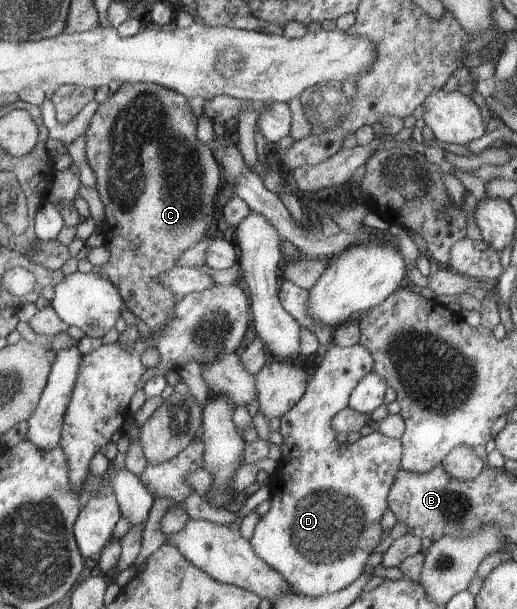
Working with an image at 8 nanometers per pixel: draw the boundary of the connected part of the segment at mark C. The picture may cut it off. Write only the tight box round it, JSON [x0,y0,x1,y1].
[85,82,224,332]

